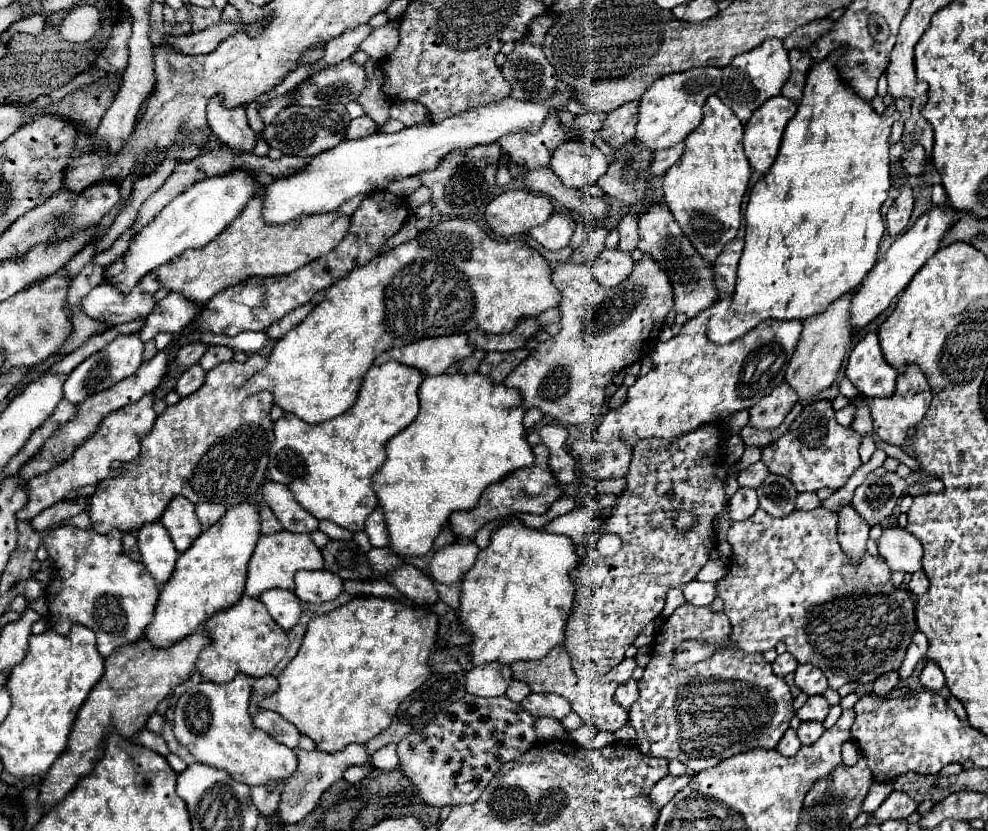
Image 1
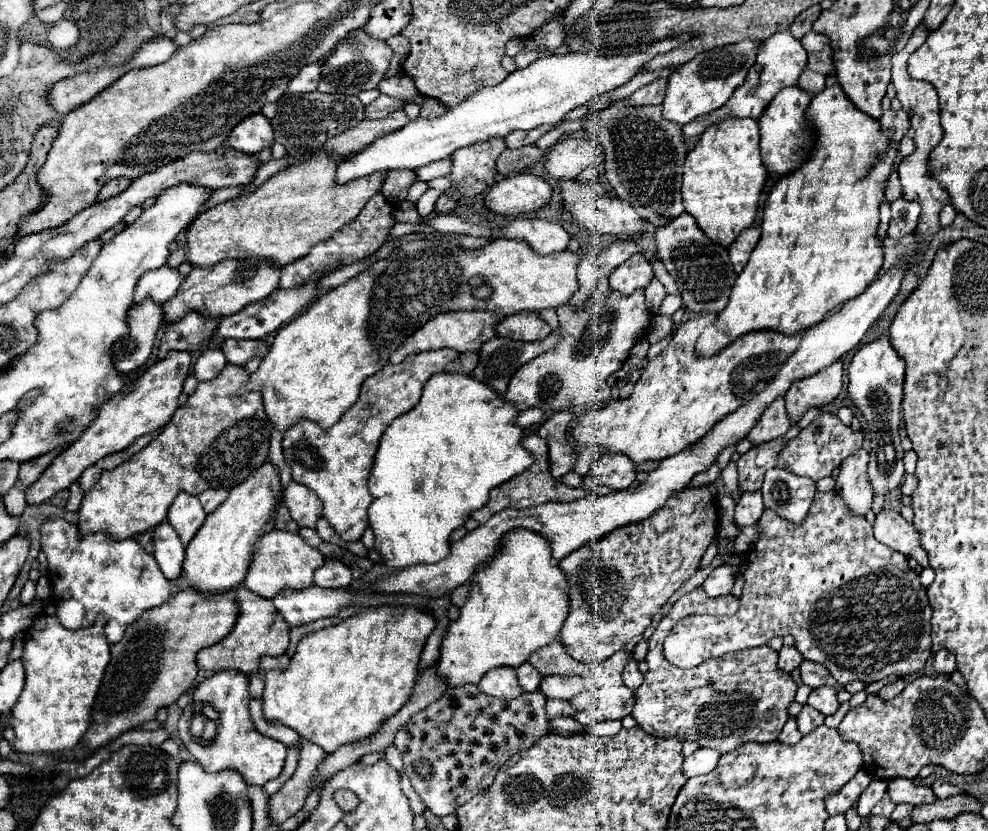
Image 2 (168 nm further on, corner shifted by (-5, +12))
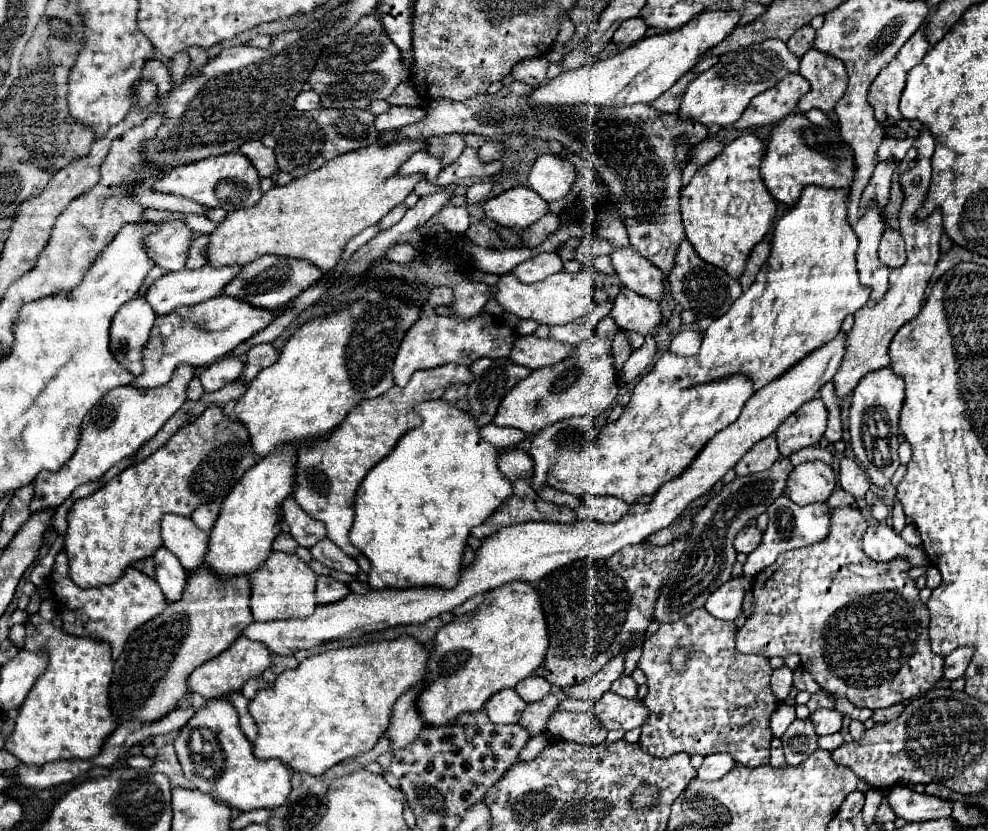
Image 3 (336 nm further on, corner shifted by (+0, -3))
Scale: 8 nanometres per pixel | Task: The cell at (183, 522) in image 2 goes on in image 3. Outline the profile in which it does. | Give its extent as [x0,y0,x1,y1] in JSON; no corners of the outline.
[161,513,209,571]

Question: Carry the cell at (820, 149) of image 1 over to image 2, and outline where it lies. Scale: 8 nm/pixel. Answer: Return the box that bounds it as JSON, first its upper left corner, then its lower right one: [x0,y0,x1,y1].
[680,76,896,358]

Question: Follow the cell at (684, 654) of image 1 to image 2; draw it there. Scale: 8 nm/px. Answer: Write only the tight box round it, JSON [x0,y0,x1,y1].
[664,490,932,686]

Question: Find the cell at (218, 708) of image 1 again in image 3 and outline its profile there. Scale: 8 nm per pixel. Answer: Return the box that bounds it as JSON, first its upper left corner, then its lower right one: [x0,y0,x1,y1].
[175,699,291,811]

